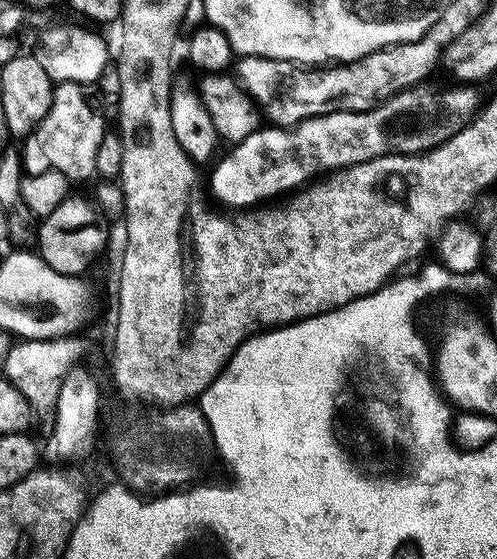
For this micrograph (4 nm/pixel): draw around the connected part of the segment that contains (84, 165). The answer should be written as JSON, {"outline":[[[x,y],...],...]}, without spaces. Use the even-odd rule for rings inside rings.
{"outline":[[[59,82],[52,90],[52,106],[46,115],[46,119],[42,119],[42,123],[38,123],[38,127],[23,142],[22,148],[22,165],[28,173],[41,173],[47,169],[58,171],[62,175],[66,175],[69,182],[84,181],[87,177],[90,179],[96,177],[96,168],[94,167],[94,158],[98,156],[98,146],[101,145],[102,139],[106,132],[104,126],[104,117],[88,102],[85,86],[78,83]]]}

